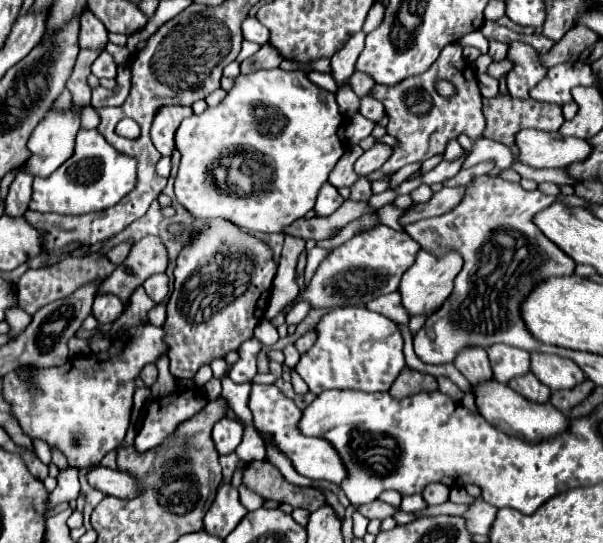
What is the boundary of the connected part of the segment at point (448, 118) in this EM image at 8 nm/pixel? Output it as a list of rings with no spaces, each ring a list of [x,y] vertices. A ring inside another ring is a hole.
[[[460,43],[446,45],[440,53],[440,57],[434,61],[434,65],[424,71],[418,77],[408,77],[400,85],[376,85],[374,87],[374,97],[386,107],[386,115],[390,119],[386,133],[396,137],[398,143],[392,147],[392,157],[376,171],[370,173],[368,179],[384,179],[398,171],[404,165],[410,163],[422,163],[434,155],[442,155],[448,141],[458,139],[458,135],[468,135],[470,141],[478,141],[484,131],[484,115],[482,115],[482,95],[478,89],[476,73],[474,67],[462,59],[462,47]],[[438,79],[448,79],[450,83],[456,85],[456,95],[446,99],[436,93],[436,81]]]

